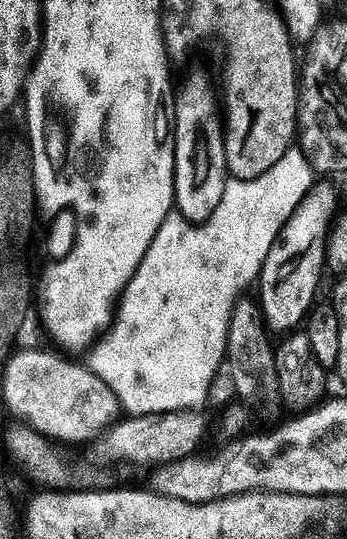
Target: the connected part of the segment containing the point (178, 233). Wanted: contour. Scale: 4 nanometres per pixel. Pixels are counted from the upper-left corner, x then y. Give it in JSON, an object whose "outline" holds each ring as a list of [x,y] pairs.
{"outline":[[[292,147],[284,156],[280,163],[269,169],[262,177],[255,180],[240,180],[231,178],[225,187],[224,197],[220,201],[220,206],[213,212],[209,219],[202,225],[194,226],[191,222],[184,219],[182,213],[178,210],[171,210],[168,219],[161,225],[161,229],[156,235],[153,247],[148,251],[144,263],[138,268],[138,273],[132,279],[132,283],[122,294],[120,299],[115,299],[110,306],[110,319],[113,324],[110,326],[110,332],[93,346],[89,354],[90,362],[88,368],[95,373],[106,386],[118,396],[119,406],[123,410],[127,409],[130,417],[160,417],[163,415],[175,415],[187,411],[198,411],[205,406],[209,399],[210,385],[214,379],[219,376],[219,370],[226,359],[227,345],[229,343],[229,329],[231,314],[240,298],[242,291],[246,290],[259,280],[262,269],[269,259],[272,249],[279,243],[283,231],[287,224],[299,209],[301,203],[305,201],[315,188],[316,172],[312,168],[312,162],[305,153],[298,147]]]}

